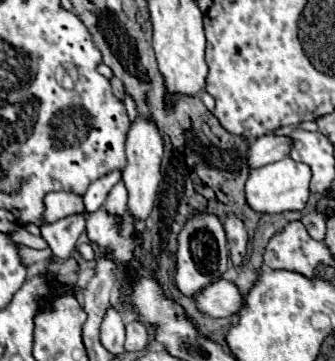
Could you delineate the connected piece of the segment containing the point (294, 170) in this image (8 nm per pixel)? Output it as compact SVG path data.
M284 157L276 163L258 167L250 173L246 183L248 205L260 213L284 213L284 211L304 211L310 197L310 167L306 163L298 163L290 157Z

